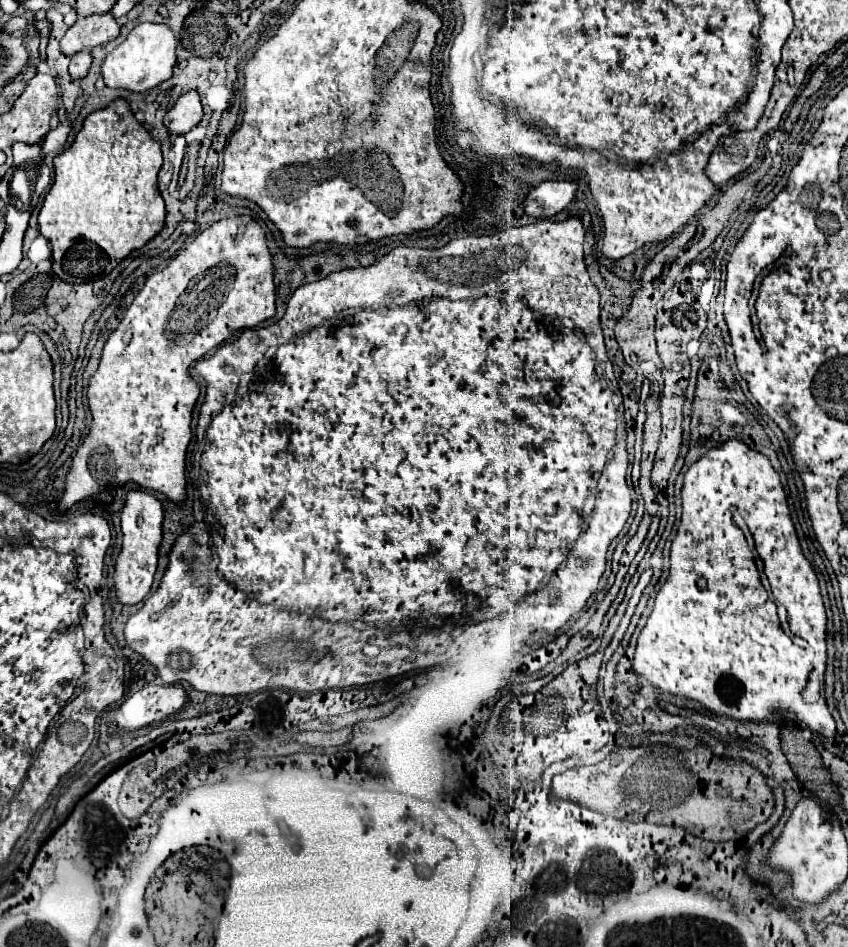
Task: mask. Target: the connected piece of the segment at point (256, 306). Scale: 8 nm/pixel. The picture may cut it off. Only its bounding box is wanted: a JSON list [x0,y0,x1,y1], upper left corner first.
[59,214,275,510]

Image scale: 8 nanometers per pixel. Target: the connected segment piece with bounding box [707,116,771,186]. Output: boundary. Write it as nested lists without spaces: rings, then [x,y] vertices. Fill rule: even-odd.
[[[763,116],[755,130],[733,132],[719,140],[707,164],[707,176],[713,180],[713,184],[717,186],[725,184],[727,180],[745,172],[755,162],[759,142],[763,140],[765,132],[771,130],[771,126],[767,128],[759,128],[759,126],[763,126]]]

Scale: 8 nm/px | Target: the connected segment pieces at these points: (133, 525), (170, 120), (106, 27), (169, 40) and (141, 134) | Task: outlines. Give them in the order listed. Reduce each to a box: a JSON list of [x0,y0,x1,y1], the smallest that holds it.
[[115,490,163,604],[165,90,203,134],[61,14,119,56],[101,22,179,92],[39,98,165,282]]

